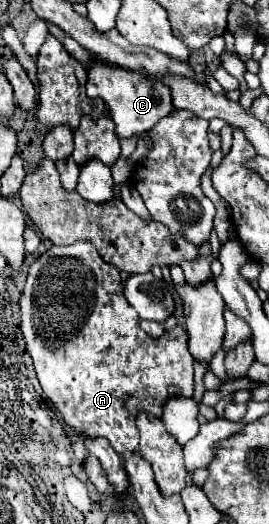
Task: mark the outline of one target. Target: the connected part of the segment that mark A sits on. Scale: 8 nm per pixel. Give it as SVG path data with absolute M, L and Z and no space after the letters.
M79 241L67 247L53 245L47 253L37 257L29 267L19 307L21 333L43 393L79 439L105 437L119 455L133 453L139 445L135 417L141 411L161 417L167 397L193 395L193 361L187 351L187 329L175 325L159 339L141 331L137 311L123 297L121 273L115 265L105 263L89 241Z

